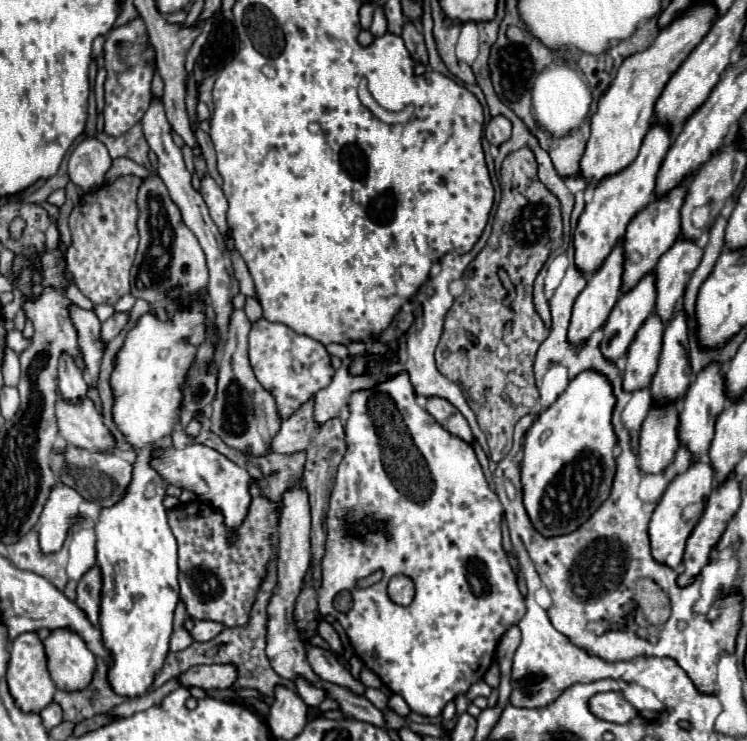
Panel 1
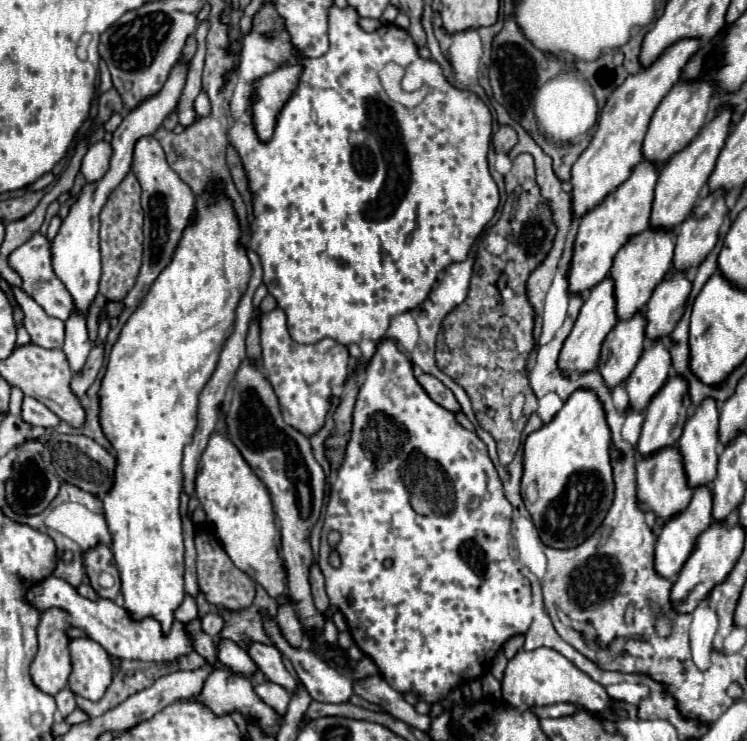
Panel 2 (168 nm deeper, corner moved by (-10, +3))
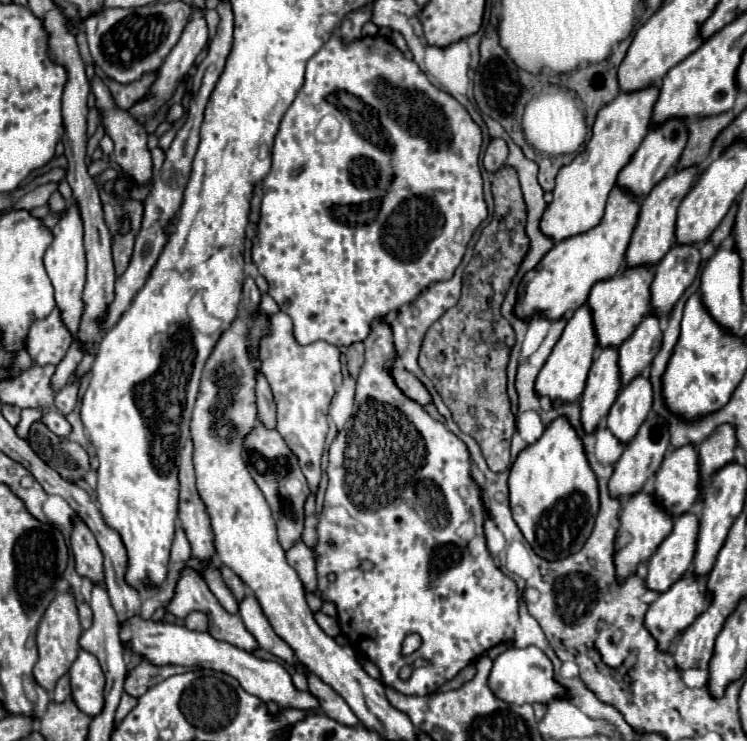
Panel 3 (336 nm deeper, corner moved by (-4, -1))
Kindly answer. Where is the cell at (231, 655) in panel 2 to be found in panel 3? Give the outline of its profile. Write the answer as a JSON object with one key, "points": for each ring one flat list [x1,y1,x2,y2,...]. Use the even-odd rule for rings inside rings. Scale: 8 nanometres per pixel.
{"points":[[138,616,138,618,130,618,130,622,122,624,120,638,126,646,132,648,132,652,142,654,146,660,154,662,156,666,164,666,164,664,202,666,202,668,210,668,210,670,230,674,232,678,236,678,242,684,242,688,248,694,262,698,262,702,276,702,280,708,316,710,320,706,320,702,314,694,310,694,308,690,298,690,292,684,290,674,276,660,262,660,262,658,254,656,252,652,240,650,228,642,214,640,208,632,194,632,194,630,188,630,186,626,142,620]]}

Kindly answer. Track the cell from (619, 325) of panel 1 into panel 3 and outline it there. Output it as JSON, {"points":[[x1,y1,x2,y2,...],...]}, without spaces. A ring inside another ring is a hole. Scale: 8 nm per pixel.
{"points":[[614,348,598,350,580,398,580,422,586,434,592,434,598,428,600,420,614,404,620,388,618,352]]}

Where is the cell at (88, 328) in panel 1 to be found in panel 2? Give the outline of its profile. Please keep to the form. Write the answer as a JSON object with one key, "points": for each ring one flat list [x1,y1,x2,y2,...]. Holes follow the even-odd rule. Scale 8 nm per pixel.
{"points":[[34,234,26,244,22,244,20,248,16,248,10,256,8,256,8,264,22,276,24,284,22,290,26,294,30,294,48,316,54,318,62,318,64,322,76,312,76,304,74,298,68,294,68,290,64,290,64,284,56,278,54,270,52,270,52,262,50,262,50,244,42,234]]}

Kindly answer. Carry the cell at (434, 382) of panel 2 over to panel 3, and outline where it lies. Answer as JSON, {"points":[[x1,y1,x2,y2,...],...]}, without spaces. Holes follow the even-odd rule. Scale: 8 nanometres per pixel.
{"points":[[396,358,396,362,392,364,392,368,390,368,390,374,392,374,392,378,394,378,394,384,410,398,410,400,414,400,414,402,418,402,418,404,430,404,430,394,428,394,428,390,424,388,424,384,414,376,414,374,410,374,408,370,404,370,404,368,400,368,398,366,400,364,400,360]]}

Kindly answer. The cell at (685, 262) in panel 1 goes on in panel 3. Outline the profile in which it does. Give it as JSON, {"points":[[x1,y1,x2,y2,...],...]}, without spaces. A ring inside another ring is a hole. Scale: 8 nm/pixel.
{"points":[[646,316,634,334,618,348,618,368,620,368,620,382,626,386,638,374,646,370,646,366,654,360,656,352,662,344,662,330,660,320,654,316]]}

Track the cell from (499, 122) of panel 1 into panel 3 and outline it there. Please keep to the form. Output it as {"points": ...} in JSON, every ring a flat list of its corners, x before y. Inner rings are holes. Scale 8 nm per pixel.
{"points":[[496,138,496,140,492,140,490,146,486,148,482,164,484,164,484,168,486,168,488,172,496,172,496,170,500,170,500,168,504,166,506,156,508,156,508,146,506,146,506,142,500,140,500,138]]}

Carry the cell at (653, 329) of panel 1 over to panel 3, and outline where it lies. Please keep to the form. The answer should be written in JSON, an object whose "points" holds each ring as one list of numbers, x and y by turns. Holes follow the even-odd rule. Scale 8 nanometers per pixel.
{"points":[[646,376,634,378,618,392,614,406,608,412,606,428,622,442,628,444,652,408,652,386]]}

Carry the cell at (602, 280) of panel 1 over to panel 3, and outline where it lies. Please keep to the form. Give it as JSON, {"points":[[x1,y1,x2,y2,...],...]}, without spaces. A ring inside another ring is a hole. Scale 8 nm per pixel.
{"points":[[584,304,580,306,574,316,568,320,560,340,556,342,550,358,542,366,540,374,536,376,534,390,538,396,548,396,552,402,578,402,582,396,582,390,586,386,586,376,592,366,592,354,596,350,596,336,594,336,594,324,590,308]]}

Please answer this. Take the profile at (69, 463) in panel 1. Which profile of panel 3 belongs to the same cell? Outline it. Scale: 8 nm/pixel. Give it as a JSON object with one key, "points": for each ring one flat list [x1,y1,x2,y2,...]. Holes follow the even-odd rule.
{"points":[[40,420,30,426,28,442,48,466,62,474,62,478,84,478,84,474,90,470,88,454,84,452,84,448,66,438,58,438]]}

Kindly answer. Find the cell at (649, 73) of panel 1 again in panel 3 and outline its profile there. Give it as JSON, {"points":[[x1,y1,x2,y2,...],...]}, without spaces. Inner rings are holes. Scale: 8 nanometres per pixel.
{"points":[[648,86,638,92,618,94,614,102,610,102,598,112,596,122,592,126,592,138,586,144,584,152,580,152,568,166,564,166,556,174,556,186,552,190,554,198,546,206,544,216,540,220,540,230,544,236,560,242,570,236,588,232,602,220,606,198,616,186,618,172,626,166,626,162,630,162,630,158,642,144,642,138,650,130,648,126,656,100,658,88]]}

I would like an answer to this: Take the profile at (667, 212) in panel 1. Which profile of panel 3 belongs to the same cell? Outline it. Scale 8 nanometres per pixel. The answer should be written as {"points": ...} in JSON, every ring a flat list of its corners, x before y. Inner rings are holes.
{"points":[[638,266,638,268,628,268,622,270,618,276,606,280,606,282,598,282,590,296,588,296,588,306,592,310,592,318,594,318,594,334,596,334,596,342,598,348,618,348,626,338,630,338,630,334,636,330,638,322,642,322,642,318,650,312,650,284,652,284,652,272,646,266]]}

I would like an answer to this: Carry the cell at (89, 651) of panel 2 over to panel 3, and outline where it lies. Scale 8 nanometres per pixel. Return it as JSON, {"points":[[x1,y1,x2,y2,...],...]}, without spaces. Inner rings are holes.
{"points":[[80,650,70,668,70,686,74,702,90,718,98,716,104,708,104,684,106,678,98,660,90,652]]}

